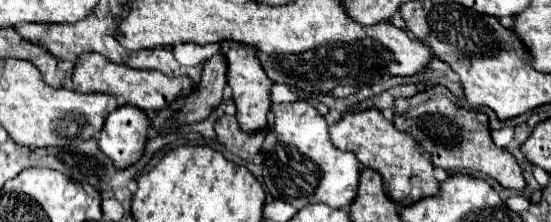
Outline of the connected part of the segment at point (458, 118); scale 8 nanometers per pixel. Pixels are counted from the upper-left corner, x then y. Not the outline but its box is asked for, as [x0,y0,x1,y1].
[393,88,527,192]

